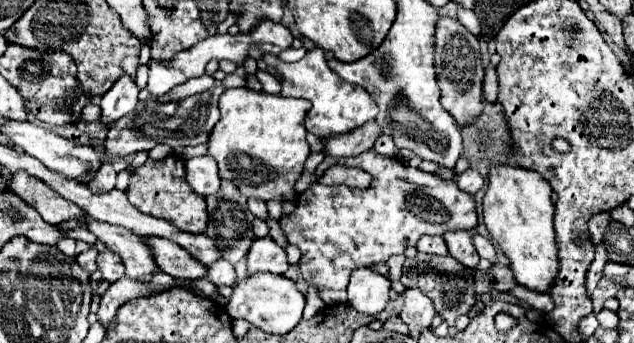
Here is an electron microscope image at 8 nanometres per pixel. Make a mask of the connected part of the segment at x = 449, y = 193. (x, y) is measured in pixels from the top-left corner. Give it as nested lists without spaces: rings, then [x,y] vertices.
[[[374,148],[344,162],[372,176],[368,190],[312,182],[308,190],[298,194],[294,212],[280,218],[284,236],[302,252],[298,266],[310,286],[346,290],[352,270],[386,262],[390,256],[402,254],[408,246],[416,246],[424,234],[440,236],[444,230],[476,228],[474,196],[462,192],[456,182],[410,168],[398,158],[378,154]]]

